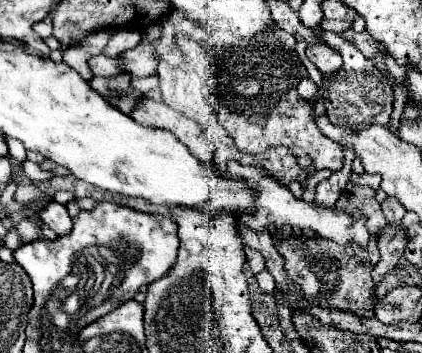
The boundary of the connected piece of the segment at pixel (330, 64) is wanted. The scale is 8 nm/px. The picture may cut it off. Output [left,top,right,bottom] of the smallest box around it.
[306,44,342,76]

